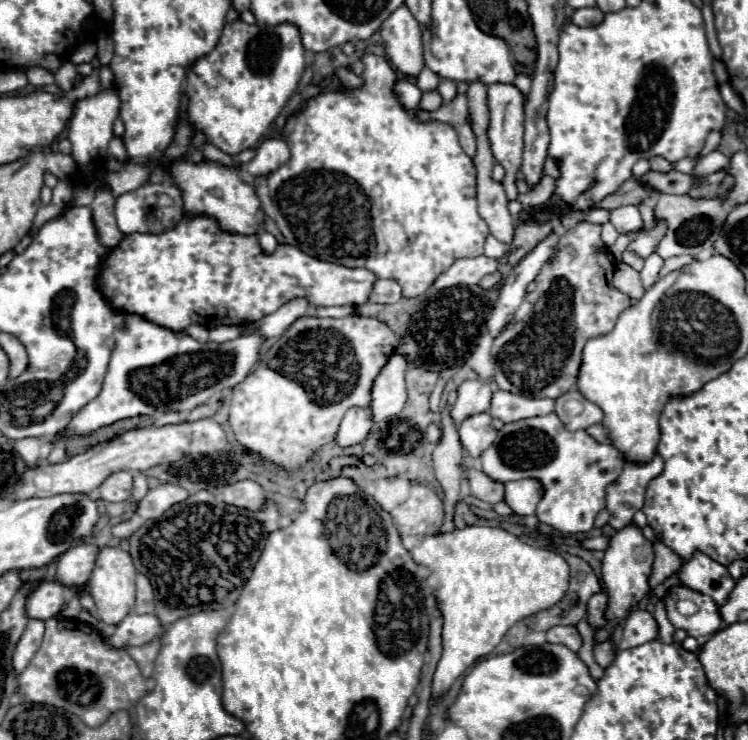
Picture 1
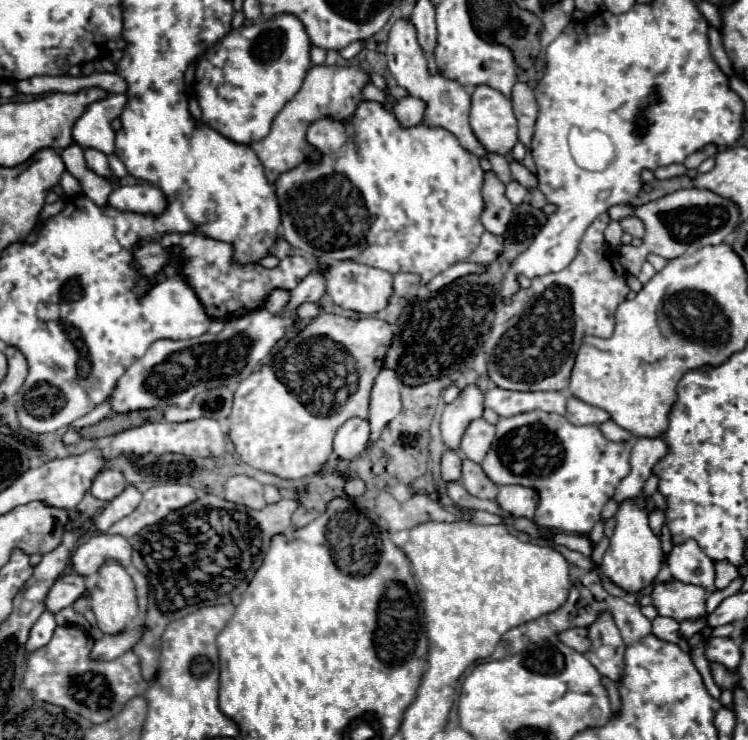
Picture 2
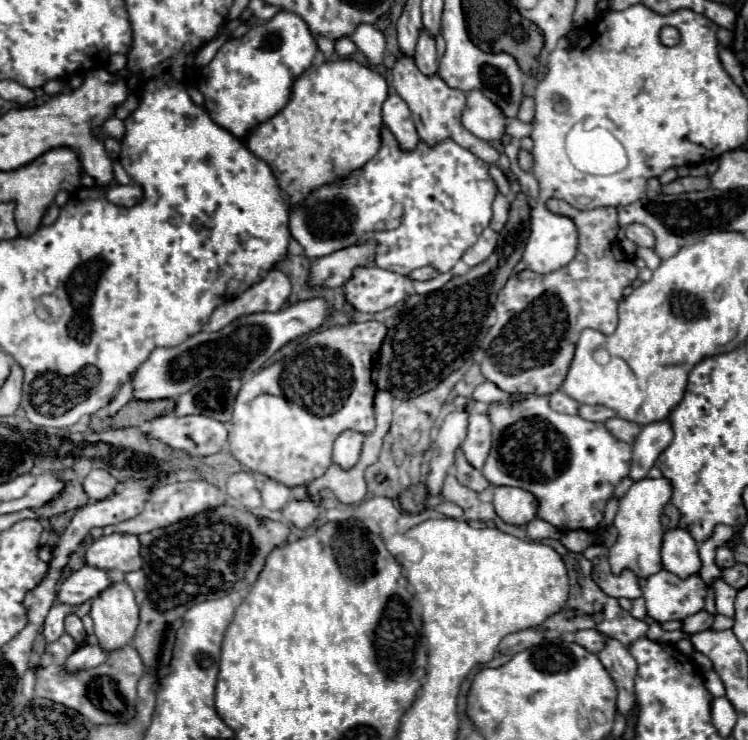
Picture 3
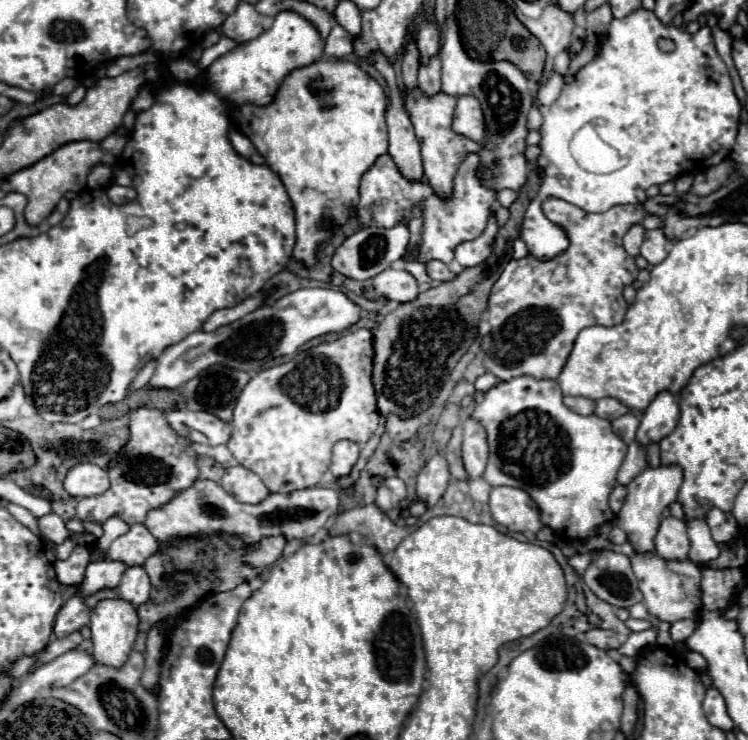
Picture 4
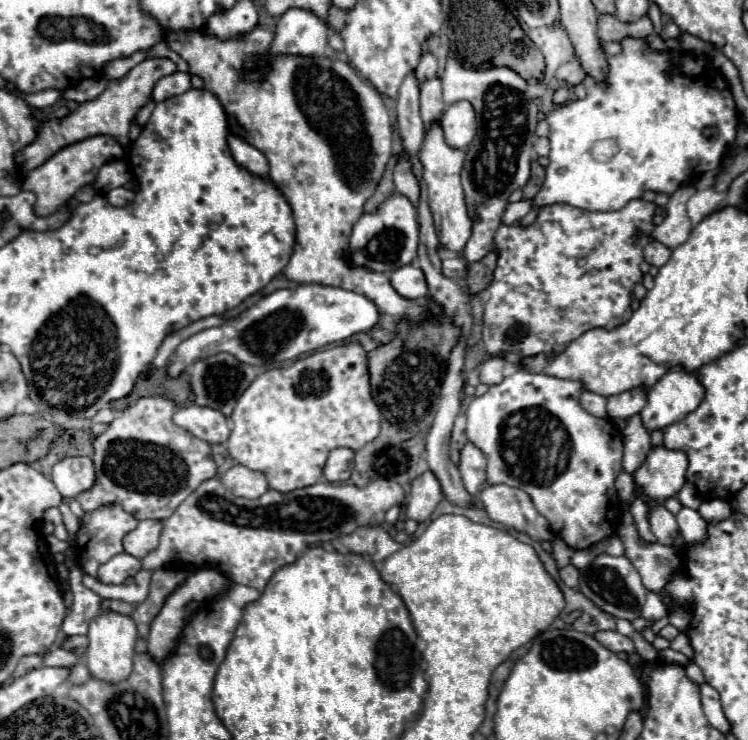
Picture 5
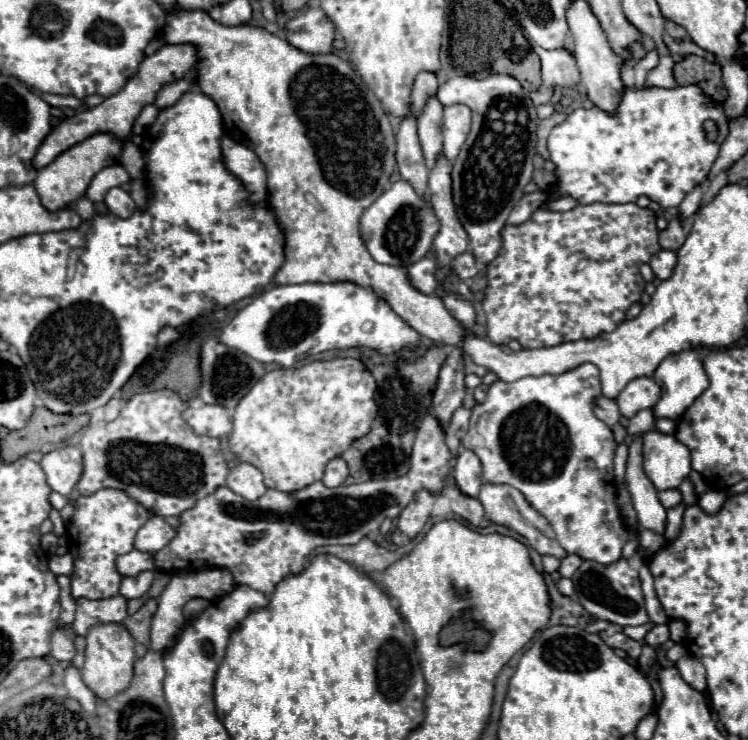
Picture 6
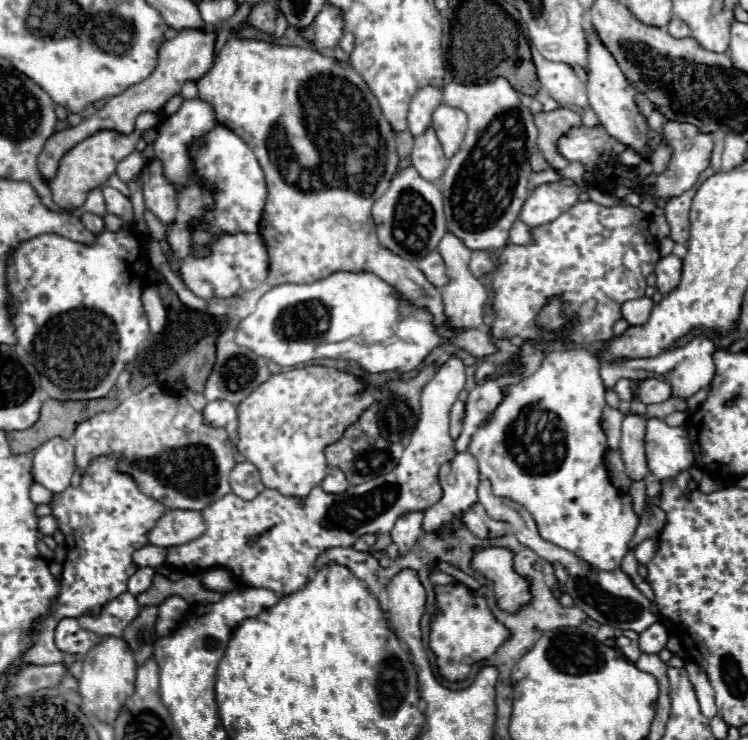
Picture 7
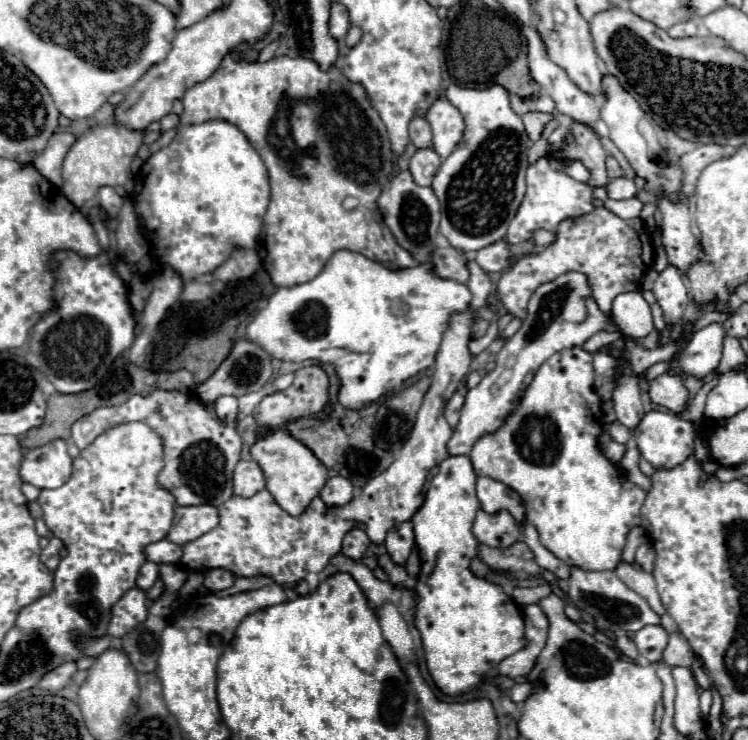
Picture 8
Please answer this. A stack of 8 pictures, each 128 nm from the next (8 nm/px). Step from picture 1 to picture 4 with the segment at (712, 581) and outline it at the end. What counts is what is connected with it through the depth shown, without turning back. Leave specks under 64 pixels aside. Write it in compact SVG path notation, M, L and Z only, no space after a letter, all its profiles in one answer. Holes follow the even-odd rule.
M664 518L660 530L656 534L656 554L664 556L664 560L688 560L690 540L686 532L686 524L676 518Z

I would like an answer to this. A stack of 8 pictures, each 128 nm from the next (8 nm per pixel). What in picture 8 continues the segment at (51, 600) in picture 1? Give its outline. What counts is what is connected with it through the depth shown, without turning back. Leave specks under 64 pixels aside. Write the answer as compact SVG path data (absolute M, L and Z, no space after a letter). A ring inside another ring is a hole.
M160 540L160 542L154 542L148 548L144 548L144 556L146 556L146 560L150 560L154 564L162 564L162 562L176 564L176 562L180 562L182 548L168 540Z

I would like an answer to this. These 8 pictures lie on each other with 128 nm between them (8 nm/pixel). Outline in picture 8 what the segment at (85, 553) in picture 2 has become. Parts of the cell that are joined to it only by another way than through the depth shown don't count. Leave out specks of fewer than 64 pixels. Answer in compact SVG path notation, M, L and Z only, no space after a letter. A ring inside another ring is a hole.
M210 504L202 506L176 506L172 528L166 536L166 540L174 544L186 544L202 534L210 532L218 524L218 510Z

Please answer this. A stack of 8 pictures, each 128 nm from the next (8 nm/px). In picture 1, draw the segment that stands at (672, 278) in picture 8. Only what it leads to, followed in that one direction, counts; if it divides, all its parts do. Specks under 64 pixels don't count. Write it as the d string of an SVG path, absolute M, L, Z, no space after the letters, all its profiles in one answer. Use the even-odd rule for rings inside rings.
M628 204L628 206L620 206L610 210L610 224L614 224L614 228L622 234L622 232L632 232L642 228L642 216L638 212L636 206Z

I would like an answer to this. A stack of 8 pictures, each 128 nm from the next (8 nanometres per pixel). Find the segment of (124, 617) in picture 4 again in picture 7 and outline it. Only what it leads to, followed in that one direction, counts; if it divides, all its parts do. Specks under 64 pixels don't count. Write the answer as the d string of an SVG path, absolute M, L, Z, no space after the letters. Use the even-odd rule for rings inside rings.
M104 636L102 642L98 642L84 656L84 670L78 680L82 710L94 716L96 720L104 720L112 724L120 714L124 700L134 692L134 678L136 678L136 662L128 644L124 644L124 638Z

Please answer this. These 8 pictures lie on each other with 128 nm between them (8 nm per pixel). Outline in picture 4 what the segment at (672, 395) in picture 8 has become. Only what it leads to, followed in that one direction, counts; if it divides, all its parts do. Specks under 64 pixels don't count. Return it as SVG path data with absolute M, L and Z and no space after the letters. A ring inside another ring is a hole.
M614 398L596 400L596 412L594 414L600 416L600 418L604 418L604 420L616 420L616 418L628 414L628 412L630 410L624 404L620 404L618 400L614 400Z

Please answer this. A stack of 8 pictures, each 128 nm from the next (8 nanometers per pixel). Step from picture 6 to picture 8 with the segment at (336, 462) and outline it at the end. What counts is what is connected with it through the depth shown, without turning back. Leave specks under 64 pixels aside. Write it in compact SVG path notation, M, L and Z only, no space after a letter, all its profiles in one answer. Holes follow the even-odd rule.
M332 476L328 478L328 482L324 484L320 498L328 504L328 506L342 506L346 502L350 502L354 496L354 488L348 480L344 480L342 476Z

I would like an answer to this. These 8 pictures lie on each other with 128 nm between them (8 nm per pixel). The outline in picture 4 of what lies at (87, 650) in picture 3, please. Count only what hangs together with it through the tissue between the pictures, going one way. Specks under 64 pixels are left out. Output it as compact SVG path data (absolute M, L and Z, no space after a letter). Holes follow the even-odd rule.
M70 650L56 660L38 666L32 674L24 676L20 684L10 692L8 700L4 702L6 708L30 702L38 692L44 692L48 688L60 688L68 686L72 680L80 678L84 672L88 672L96 662L92 660L92 654L86 650Z

